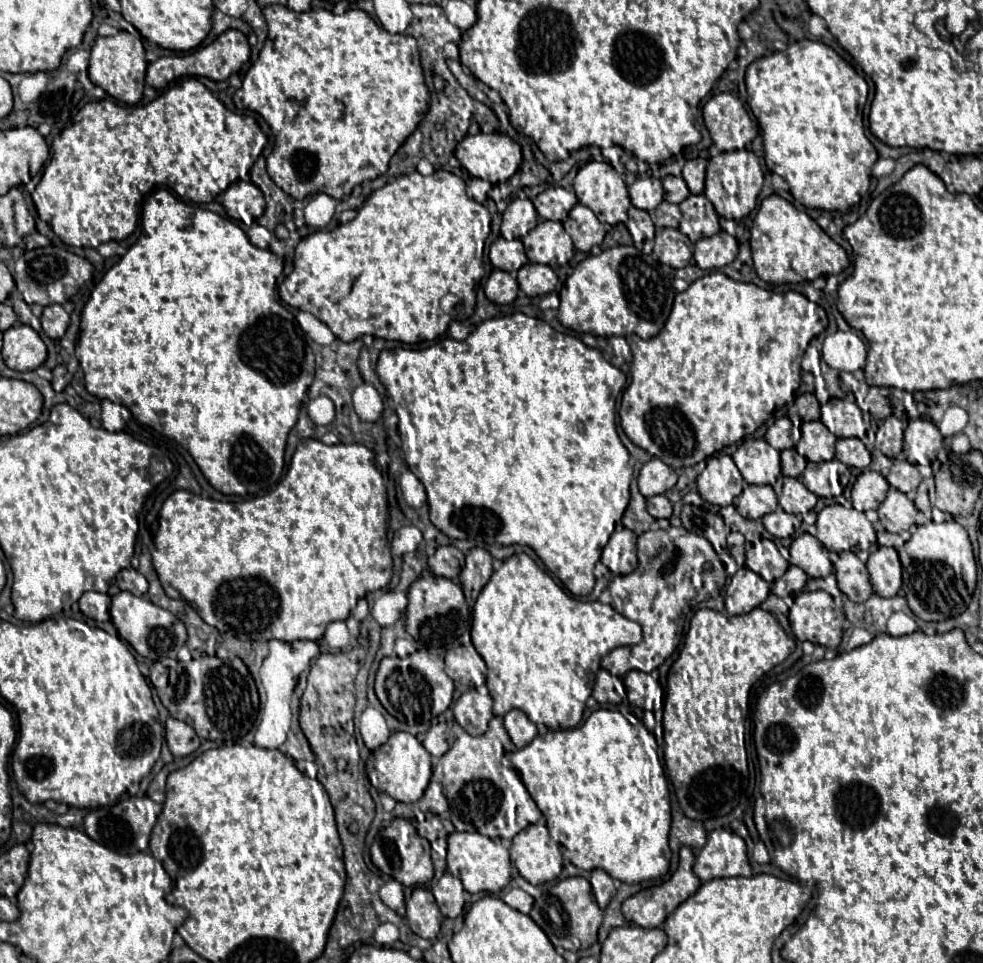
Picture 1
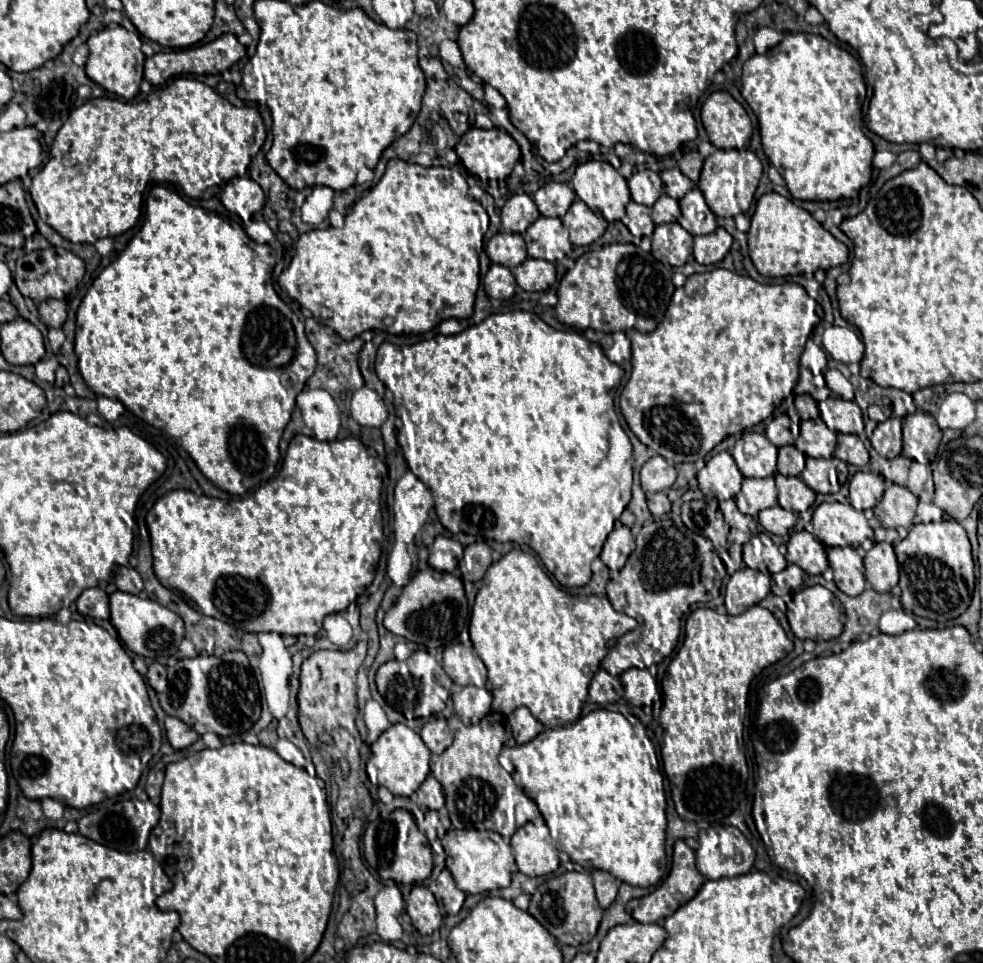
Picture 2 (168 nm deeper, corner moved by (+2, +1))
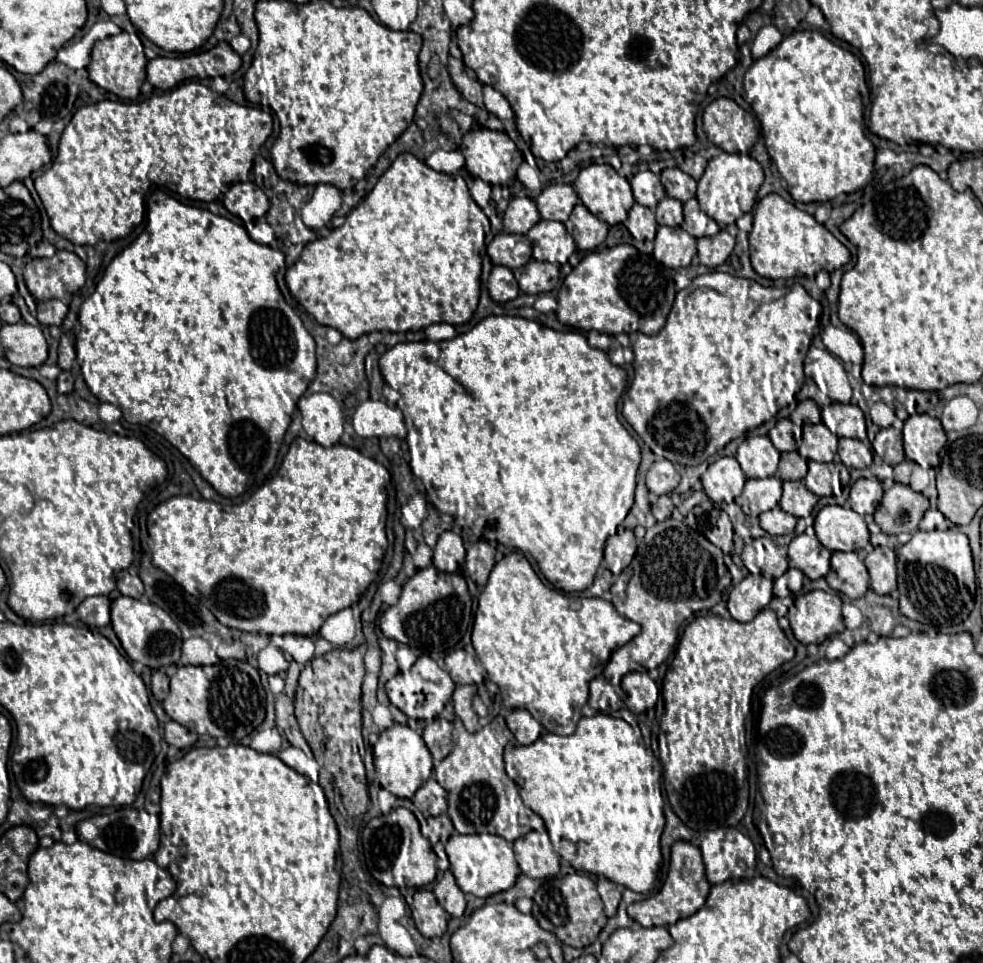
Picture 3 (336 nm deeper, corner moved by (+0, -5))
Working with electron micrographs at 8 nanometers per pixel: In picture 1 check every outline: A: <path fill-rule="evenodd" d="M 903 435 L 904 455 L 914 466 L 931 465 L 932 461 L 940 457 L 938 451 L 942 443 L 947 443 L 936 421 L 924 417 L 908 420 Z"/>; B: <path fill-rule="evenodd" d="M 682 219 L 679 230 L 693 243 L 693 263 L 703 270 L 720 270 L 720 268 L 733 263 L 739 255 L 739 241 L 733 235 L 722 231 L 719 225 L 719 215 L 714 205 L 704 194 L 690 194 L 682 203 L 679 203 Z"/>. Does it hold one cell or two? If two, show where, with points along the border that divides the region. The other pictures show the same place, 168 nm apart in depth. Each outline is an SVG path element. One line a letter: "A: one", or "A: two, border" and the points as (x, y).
A: one
B: two, border (721, 230), (711, 236), (699, 238), (693, 244)

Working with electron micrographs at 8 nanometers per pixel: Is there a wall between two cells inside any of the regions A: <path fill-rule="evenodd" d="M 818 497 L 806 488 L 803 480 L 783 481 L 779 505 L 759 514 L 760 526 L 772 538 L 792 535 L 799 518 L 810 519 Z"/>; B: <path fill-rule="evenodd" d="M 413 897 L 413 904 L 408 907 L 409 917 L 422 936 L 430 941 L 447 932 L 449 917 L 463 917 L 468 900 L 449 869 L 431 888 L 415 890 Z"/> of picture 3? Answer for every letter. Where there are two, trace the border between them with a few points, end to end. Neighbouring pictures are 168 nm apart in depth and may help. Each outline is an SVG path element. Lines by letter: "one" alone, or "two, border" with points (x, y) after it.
A: two, border (779, 504), (782, 509), (795, 517), (796, 524)
B: two, border (431, 888), (430, 890), (435, 895), (436, 900), (449, 916)

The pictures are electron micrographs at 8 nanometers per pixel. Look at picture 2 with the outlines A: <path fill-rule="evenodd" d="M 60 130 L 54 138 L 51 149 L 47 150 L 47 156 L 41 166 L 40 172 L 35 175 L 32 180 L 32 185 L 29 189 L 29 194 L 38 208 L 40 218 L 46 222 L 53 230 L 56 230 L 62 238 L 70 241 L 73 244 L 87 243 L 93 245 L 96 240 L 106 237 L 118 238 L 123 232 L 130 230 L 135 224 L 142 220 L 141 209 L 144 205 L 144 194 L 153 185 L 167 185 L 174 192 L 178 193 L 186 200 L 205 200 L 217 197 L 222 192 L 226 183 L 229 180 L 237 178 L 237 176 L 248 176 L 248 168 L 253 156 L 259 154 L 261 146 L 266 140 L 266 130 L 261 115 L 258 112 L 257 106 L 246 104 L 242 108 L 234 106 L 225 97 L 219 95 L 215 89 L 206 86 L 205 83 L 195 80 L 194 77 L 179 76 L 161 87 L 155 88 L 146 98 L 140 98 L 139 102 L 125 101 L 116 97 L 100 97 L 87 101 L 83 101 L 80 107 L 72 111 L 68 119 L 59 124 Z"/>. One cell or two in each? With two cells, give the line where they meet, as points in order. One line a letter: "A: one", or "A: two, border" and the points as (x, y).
A: one

